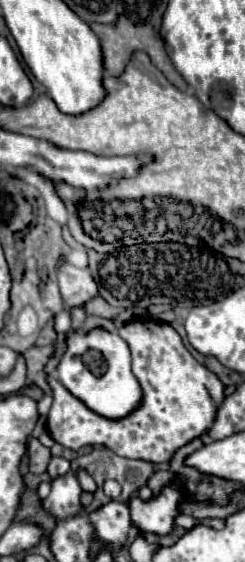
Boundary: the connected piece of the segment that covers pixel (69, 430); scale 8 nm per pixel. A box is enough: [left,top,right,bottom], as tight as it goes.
[47,319,223,461]

